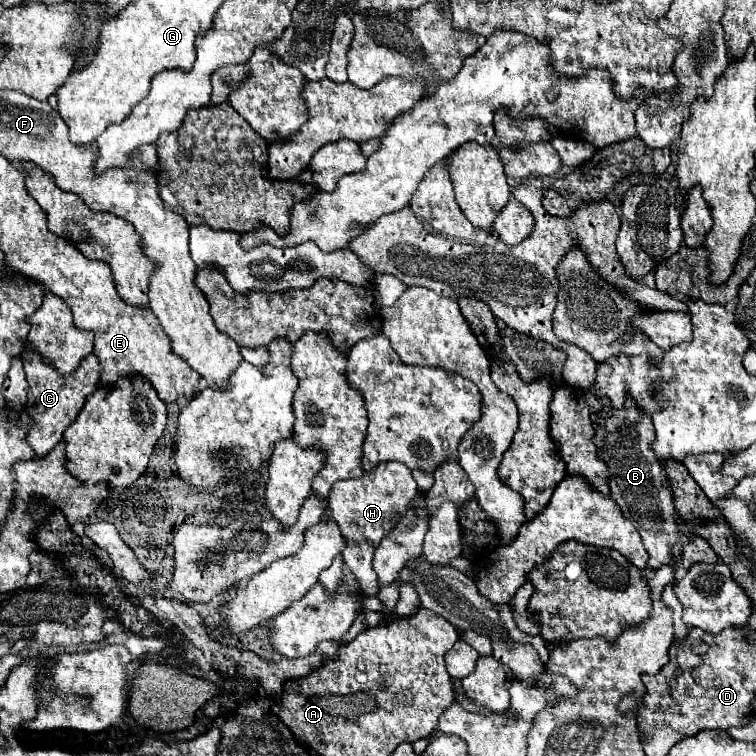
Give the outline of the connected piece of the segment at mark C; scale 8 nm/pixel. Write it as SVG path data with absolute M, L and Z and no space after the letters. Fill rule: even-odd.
M27 351L23 357L25 357L25 361L23 361L25 375L27 375L27 383L29 383L27 413L31 417L31 429L27 431L27 443L35 449L35 459L41 459L61 441L63 431L75 421L75 417L83 409L85 399L97 389L101 365L99 365L97 357L91 353L89 357L85 357L81 361L81 365L75 373L63 377L57 373L55 367L41 361L41 357L37 357L35 353Z

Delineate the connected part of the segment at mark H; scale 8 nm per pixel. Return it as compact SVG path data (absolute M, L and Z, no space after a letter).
M383 461L373 471L357 479L337 481L329 493L327 503L331 509L331 519L337 521L347 543L343 551L345 565L355 573L359 591L365 597L375 597L379 591L379 583L371 567L373 553L379 547L381 539L395 527L393 523L397 523L399 517L403 517L415 495L417 483L411 477L411 471L397 461Z

